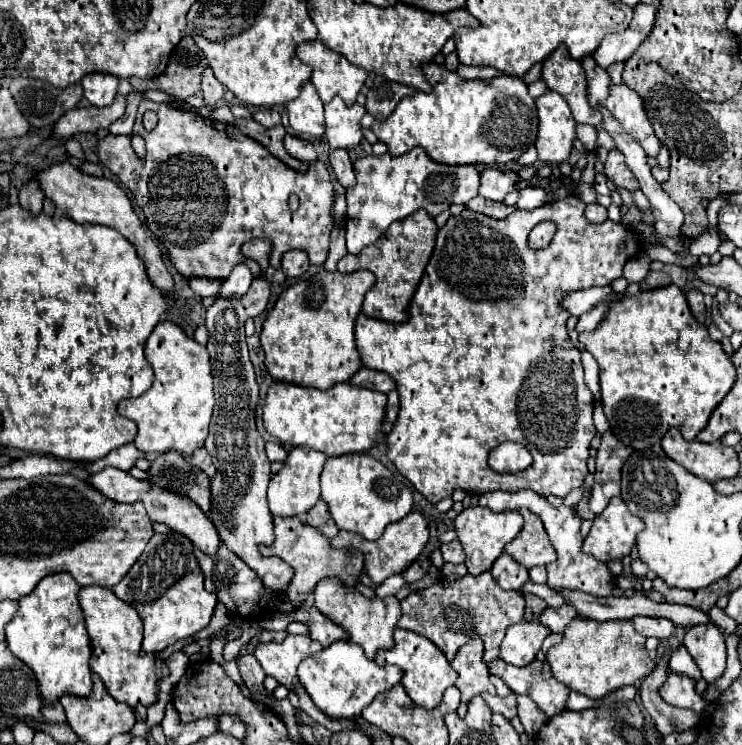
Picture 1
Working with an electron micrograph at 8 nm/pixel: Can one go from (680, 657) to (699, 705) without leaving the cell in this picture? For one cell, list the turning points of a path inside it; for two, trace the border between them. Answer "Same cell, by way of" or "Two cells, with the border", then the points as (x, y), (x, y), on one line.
Two cells, with the border (669, 668), (672, 668), (672, 671), (675, 671), (676, 673), (687, 675), (688, 677), (691, 677), (692, 679), (694, 679), (694, 681), (697, 682)

